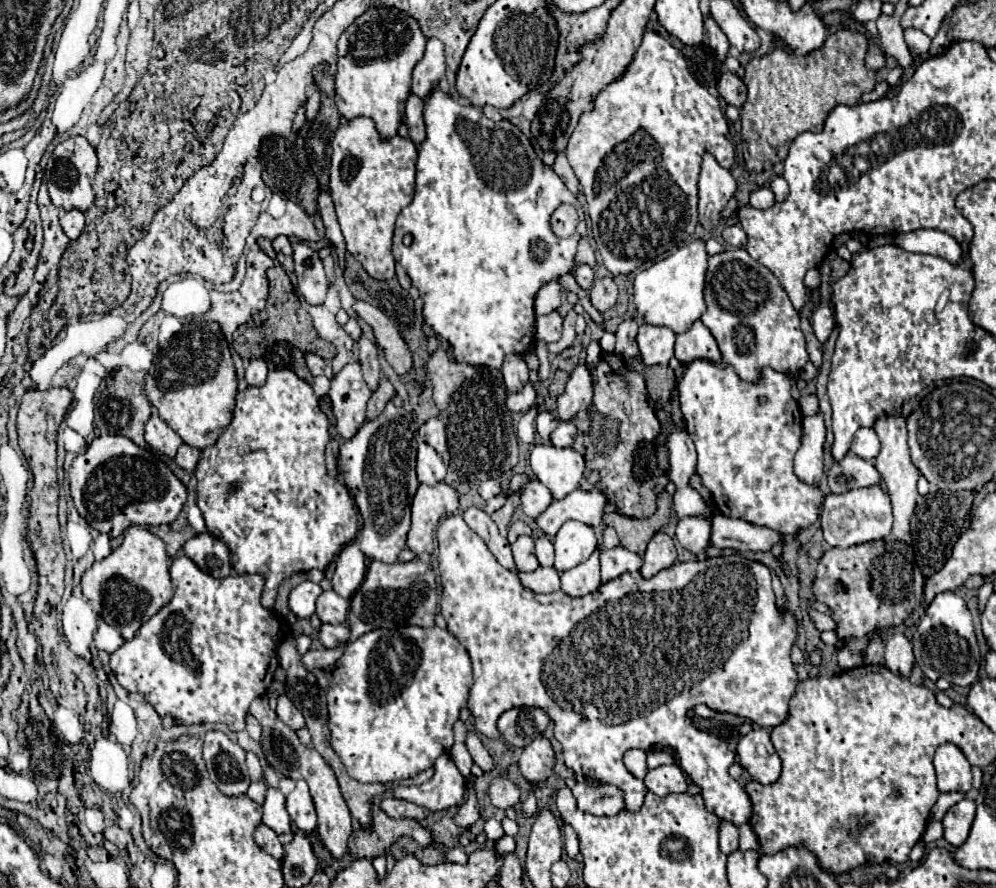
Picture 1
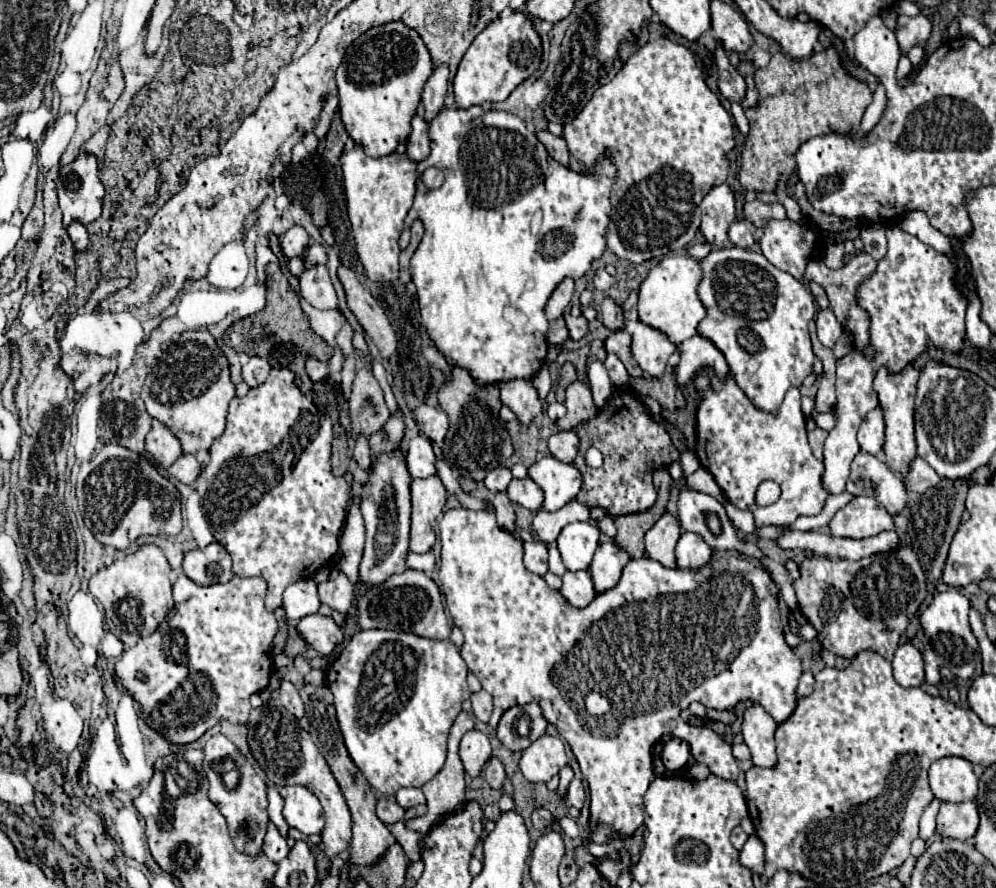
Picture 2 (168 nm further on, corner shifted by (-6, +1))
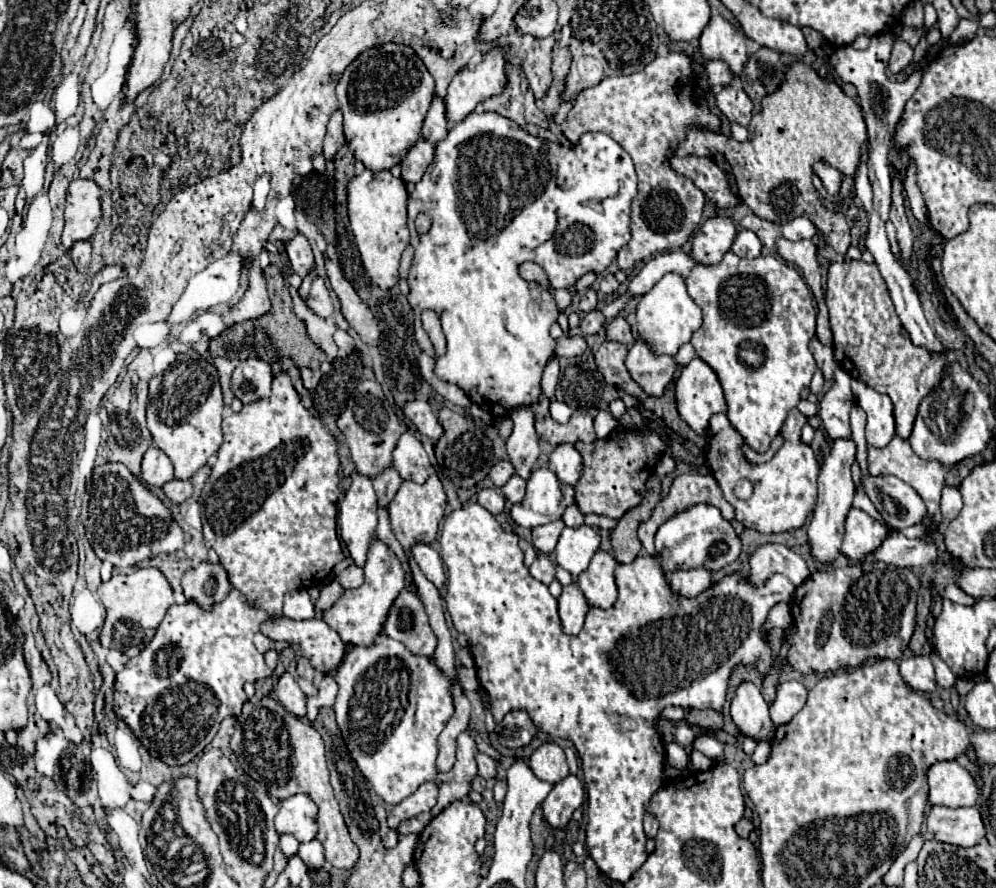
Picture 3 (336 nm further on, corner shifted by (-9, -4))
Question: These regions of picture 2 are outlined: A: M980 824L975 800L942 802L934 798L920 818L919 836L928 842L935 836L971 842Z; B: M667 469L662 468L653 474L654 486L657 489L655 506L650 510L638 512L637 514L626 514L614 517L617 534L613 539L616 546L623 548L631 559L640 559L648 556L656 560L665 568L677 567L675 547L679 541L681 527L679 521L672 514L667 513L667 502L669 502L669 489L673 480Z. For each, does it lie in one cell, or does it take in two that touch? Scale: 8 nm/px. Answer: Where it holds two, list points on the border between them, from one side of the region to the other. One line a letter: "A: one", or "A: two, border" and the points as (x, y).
A: two, border (943, 802), (938, 809), (935, 819), (935, 832), (937, 835)
B: two, border (666, 512), (644, 534), (643, 543), (646, 555)

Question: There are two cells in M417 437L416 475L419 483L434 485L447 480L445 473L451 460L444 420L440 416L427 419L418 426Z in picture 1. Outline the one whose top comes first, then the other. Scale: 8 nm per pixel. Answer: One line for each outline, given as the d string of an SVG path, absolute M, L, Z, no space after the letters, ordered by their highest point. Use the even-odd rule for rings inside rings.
M437 417L427 419L422 425L418 426L417 437L425 440L429 446L433 447L441 459L451 465L450 454L448 451L446 427L444 420Z
M419 439L416 455L416 475L419 483L434 485L443 480L450 465L446 464L438 453L425 440Z

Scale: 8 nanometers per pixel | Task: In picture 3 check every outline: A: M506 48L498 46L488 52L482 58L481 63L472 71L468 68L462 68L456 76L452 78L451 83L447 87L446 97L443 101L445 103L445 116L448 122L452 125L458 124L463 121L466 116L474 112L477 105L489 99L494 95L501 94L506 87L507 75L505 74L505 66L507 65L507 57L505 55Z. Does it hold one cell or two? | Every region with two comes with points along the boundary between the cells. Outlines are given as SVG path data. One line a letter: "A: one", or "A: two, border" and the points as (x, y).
A: one

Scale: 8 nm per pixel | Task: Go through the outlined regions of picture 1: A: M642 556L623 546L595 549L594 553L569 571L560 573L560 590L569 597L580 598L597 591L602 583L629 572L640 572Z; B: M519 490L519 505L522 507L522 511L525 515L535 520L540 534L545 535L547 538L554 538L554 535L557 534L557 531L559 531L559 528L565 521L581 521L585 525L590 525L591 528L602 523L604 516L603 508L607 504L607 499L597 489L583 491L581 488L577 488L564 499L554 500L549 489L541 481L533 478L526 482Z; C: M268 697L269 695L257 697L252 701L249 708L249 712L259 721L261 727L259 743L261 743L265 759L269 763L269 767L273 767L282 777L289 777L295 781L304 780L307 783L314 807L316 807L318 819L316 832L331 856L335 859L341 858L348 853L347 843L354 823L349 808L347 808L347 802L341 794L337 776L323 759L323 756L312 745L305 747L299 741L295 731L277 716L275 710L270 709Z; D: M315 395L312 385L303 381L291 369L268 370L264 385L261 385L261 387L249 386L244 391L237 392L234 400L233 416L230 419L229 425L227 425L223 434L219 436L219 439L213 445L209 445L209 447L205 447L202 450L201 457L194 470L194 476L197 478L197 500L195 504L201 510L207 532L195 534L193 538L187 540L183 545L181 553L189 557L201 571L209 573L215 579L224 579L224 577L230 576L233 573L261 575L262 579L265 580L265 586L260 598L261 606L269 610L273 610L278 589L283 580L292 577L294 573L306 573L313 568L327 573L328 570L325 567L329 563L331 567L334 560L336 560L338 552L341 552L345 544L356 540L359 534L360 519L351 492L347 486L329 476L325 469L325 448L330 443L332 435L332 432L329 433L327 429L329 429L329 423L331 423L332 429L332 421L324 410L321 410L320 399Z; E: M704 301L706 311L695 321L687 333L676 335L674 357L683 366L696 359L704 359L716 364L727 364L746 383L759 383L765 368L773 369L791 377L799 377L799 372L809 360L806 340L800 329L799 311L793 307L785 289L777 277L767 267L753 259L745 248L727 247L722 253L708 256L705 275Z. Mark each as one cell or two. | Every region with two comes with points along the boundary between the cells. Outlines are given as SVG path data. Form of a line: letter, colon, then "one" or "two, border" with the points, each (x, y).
A: two, border (600, 550), (598, 561), (599, 577), (602, 582)
B: two, border (554, 500), (544, 509), (534, 519)
C: one
D: two, border (207, 532), (217, 536), (225, 544), (228, 549), (230, 567), (233, 572)
E: two, border (700, 320), (710, 332), (720, 350), (722, 362)

